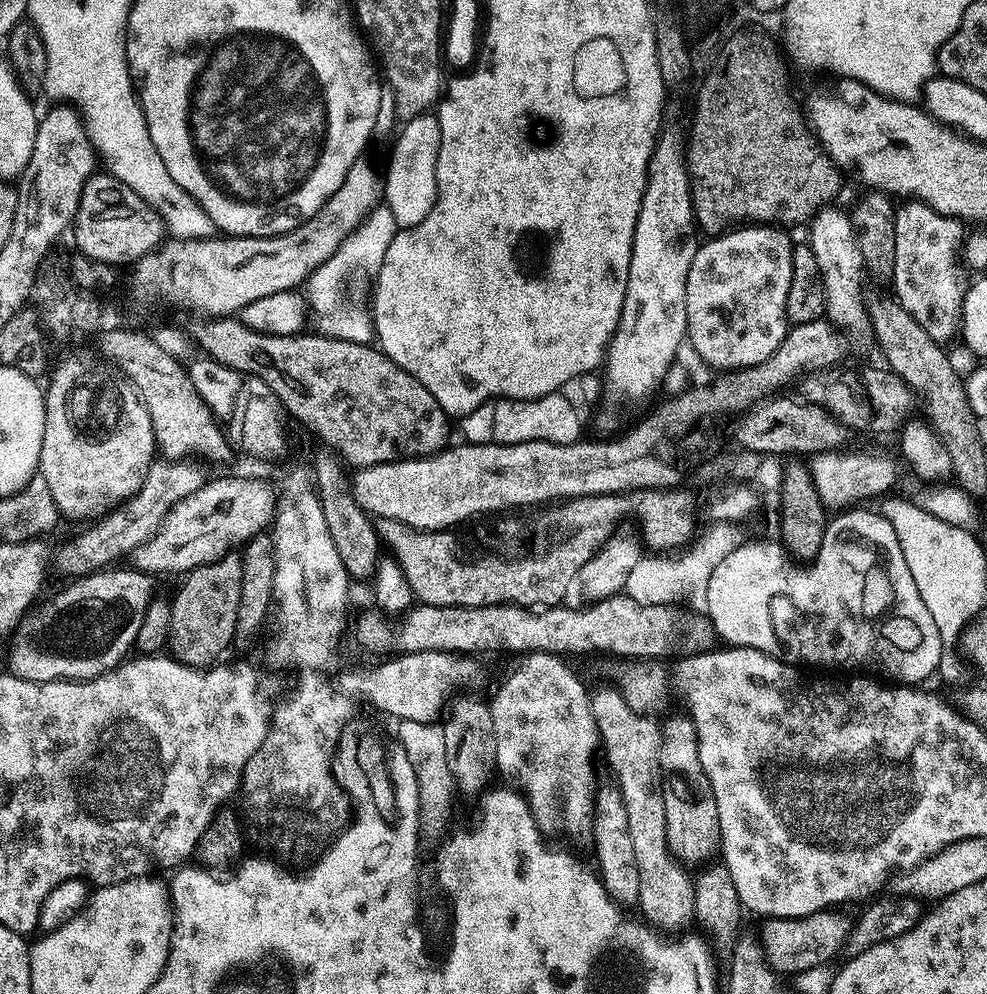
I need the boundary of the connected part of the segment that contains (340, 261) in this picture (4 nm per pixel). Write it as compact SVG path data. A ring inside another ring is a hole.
M376 206L360 221L352 233L344 239L342 246L318 270L308 275L302 292L308 295L306 308L312 311L315 331L330 340L345 340L354 344L372 344L374 321L370 311L370 293L386 249L397 234L396 219L386 206Z

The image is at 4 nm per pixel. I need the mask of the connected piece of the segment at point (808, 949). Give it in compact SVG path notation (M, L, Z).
M825 910L803 916L800 920L769 919L764 928L762 943L768 965L785 977L797 974L823 964L833 963L836 955L845 951L845 944L851 936L854 920L843 916L840 910Z

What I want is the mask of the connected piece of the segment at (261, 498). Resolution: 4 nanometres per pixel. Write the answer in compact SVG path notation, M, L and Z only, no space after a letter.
M224 476L205 483L204 487L176 505L159 535L149 544L132 552L131 563L141 572L193 572L198 566L219 560L237 544L243 546L265 531L276 514L276 489L264 480L243 480Z

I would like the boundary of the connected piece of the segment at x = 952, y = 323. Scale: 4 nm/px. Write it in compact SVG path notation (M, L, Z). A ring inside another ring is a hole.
M909 199L896 209L894 270L890 277L890 288L897 302L937 342L945 342L958 332L960 307L964 304L966 288L963 283L960 285L956 251L959 248L961 251L965 239L964 228L965 225L955 216L943 216L921 200Z

